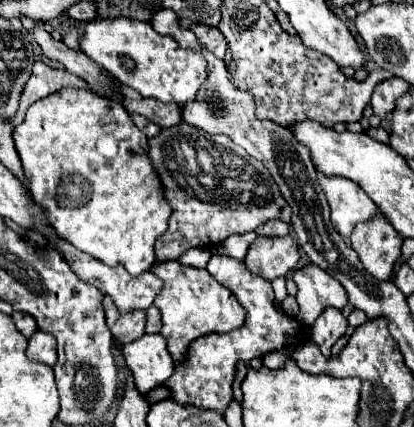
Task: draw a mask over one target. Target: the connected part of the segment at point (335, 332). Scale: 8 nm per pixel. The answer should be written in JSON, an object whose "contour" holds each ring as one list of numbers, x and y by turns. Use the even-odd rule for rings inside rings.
{"contour":[[325,308,313,322,313,342,319,344,323,356,331,356,331,346,345,334,347,320,339,308]]}

